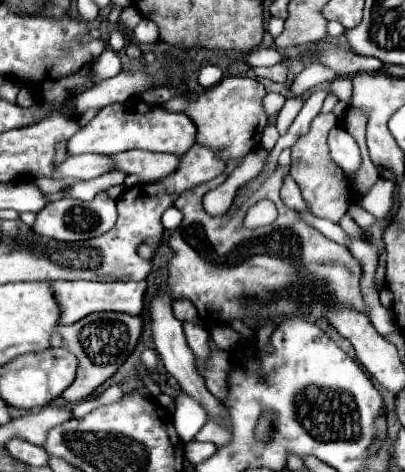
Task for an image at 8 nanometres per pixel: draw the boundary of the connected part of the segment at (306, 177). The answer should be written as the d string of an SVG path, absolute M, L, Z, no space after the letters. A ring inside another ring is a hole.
M319 114L311 122L309 132L291 146L291 176L299 184L301 194L315 216L327 218L331 222L339 222L349 206L349 188L345 184L343 170L329 156L327 136L333 126L337 126L337 118L333 114ZM345 200L347 200L347 206L345 206Z

